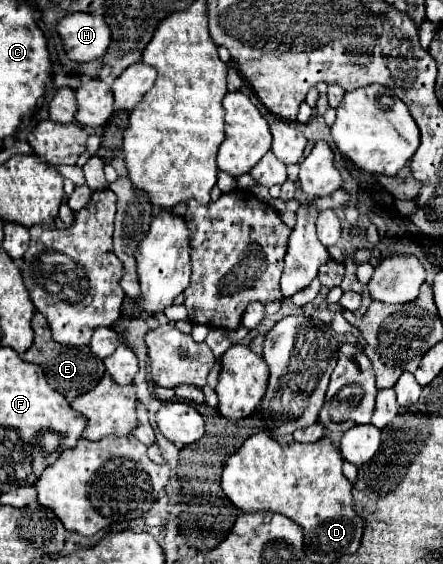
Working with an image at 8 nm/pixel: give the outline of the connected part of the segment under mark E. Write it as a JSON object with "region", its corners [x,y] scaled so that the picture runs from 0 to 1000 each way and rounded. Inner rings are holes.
{"region":[[[79,555],[74,562],[74,587],[79,587],[79,605],[65,619],[52,622],[52,637],[65,644],[84,644],[97,651],[102,668],[111,676],[111,683],[124,693],[138,693],[156,711],[169,707],[183,697],[196,697],[201,690],[210,690],[223,672],[237,665],[237,647],[233,637],[223,637],[219,629],[210,629],[196,619],[174,619],[174,615],[156,615],[156,612],[138,612],[129,605],[120,605],[115,598],[115,580],[106,573],[106,566],[93,555]]]}

